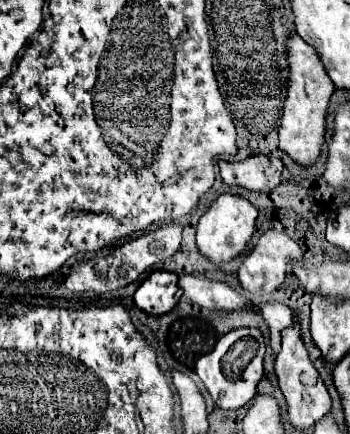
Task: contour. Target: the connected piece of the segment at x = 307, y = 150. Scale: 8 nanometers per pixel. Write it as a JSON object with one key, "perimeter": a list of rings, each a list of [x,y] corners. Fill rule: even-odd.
{"perimeter":[[[298,34],[288,40],[288,60],[290,60],[290,86],[288,98],[284,104],[282,124],[280,124],[280,142],[278,150],[286,152],[298,166],[314,166],[324,144],[326,134],[326,116],[328,102],[334,94],[334,84],[326,76],[324,66],[320,64],[318,54],[312,46],[308,46]]]}

